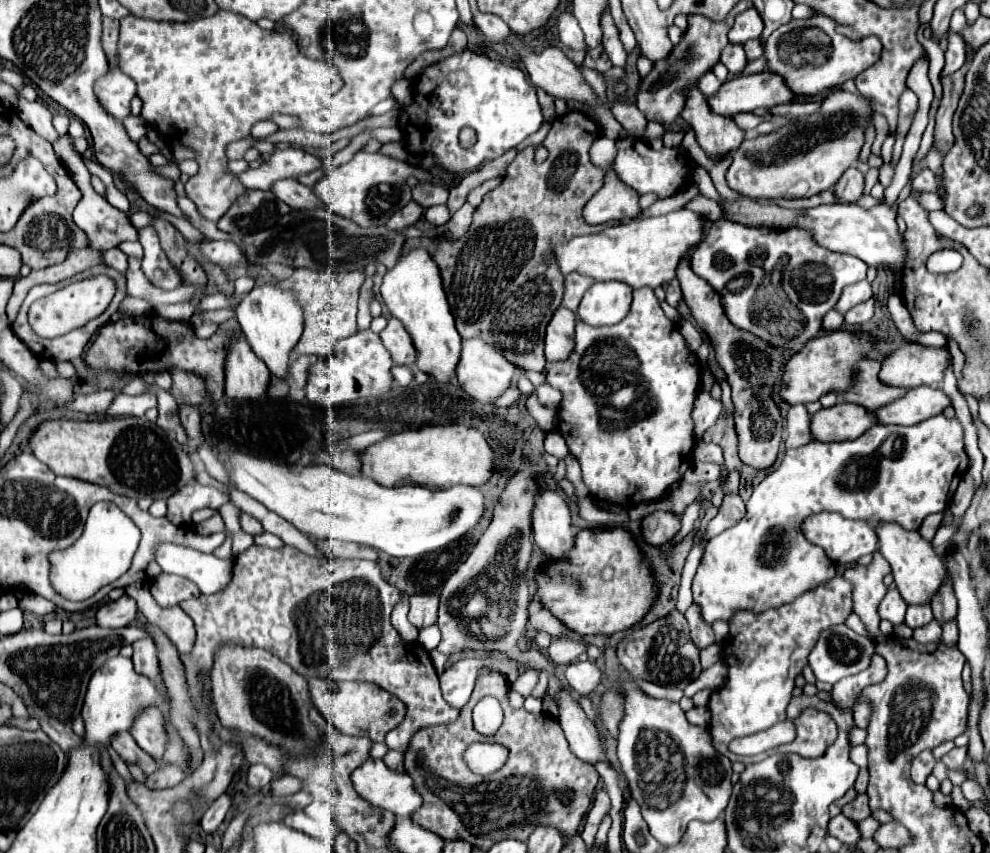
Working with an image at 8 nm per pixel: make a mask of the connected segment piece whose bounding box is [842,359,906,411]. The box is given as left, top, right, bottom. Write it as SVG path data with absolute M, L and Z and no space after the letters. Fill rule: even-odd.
M858 361L854 385L842 393L842 399L874 411L874 407L882 407L882 403L890 403L898 399L898 395L904 395L906 391L898 391L898 387L886 387L884 383L878 383L878 367L880 361Z

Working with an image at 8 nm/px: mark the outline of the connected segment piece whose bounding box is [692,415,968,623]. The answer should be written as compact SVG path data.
M934 415L910 427L874 425L854 441L810 441L802 447L790 449L786 451L782 463L754 489L746 503L746 517L740 519L738 525L708 541L692 583L694 603L702 607L702 617L706 623L714 623L716 619L728 621L736 609L766 611L770 607L790 603L804 591L814 589L816 585L836 575L836 567L830 563L830 559L826 559L826 553L802 539L802 531L798 531L798 523L802 523L802 519L812 513L832 511L844 515L846 519L886 521L898 523L908 531L918 531L928 515L938 513L950 505L964 469L968 469L964 429L956 417L948 419L944 415Z

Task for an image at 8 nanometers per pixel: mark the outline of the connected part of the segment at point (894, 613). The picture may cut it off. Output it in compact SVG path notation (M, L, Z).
M894 587L894 589L888 589L888 593L884 595L878 607L878 613L880 613L880 619L888 619L892 625L900 625L904 623L906 609L908 609L908 603L902 599L900 591Z

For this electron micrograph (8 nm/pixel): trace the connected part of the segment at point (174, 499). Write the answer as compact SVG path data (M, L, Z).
M190 483L190 485L184 485L182 489L178 489L166 503L168 503L168 513L166 513L166 519L178 527L190 527L192 521L190 521L190 515L196 511L196 509L204 509L204 507L210 507L210 509L220 509L224 503L226 503L226 495L220 493L218 489L214 487L206 487L206 485L200 485L200 483Z

